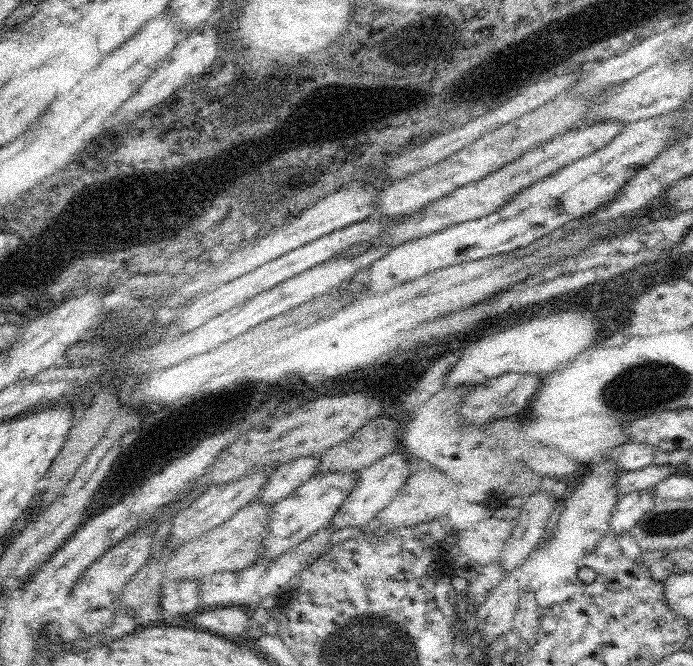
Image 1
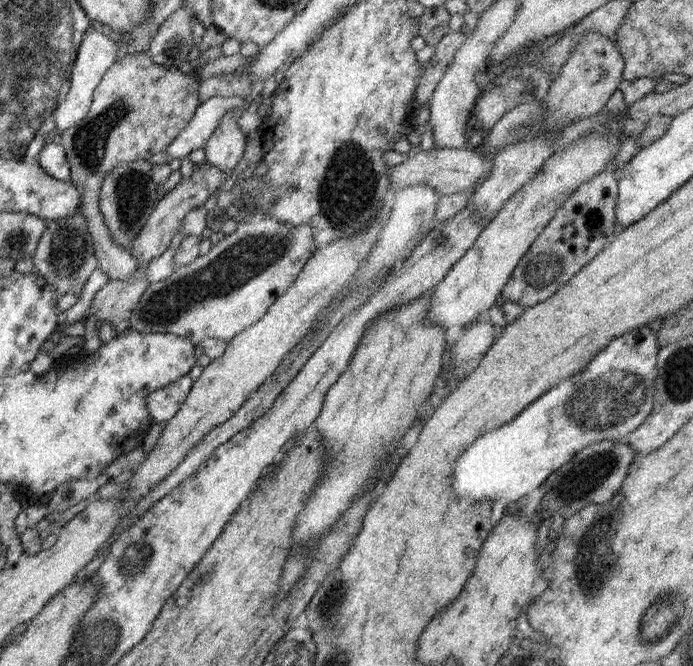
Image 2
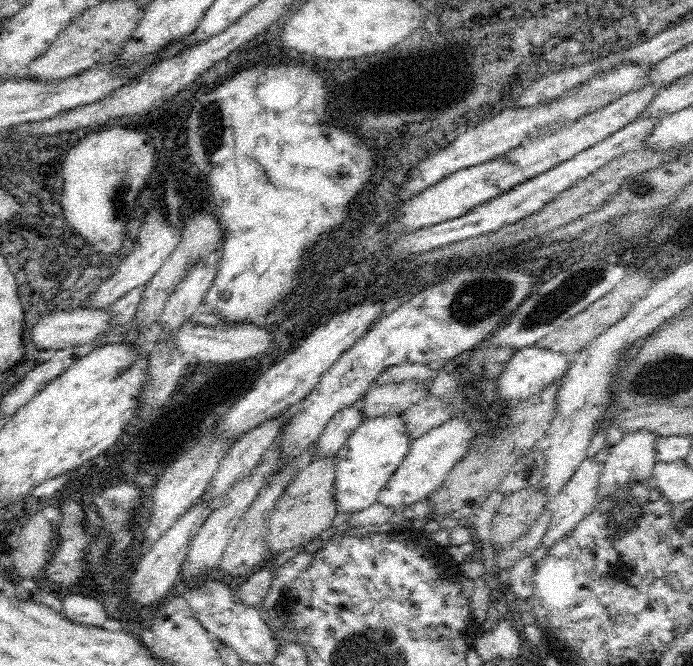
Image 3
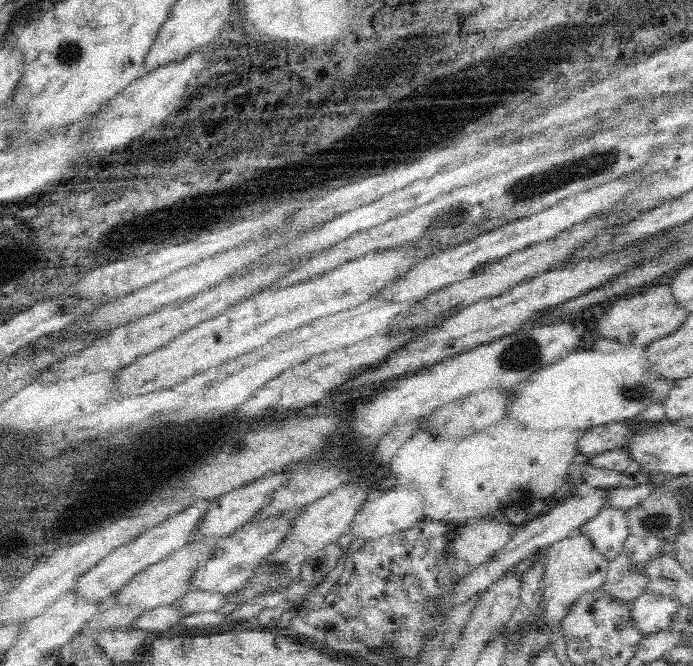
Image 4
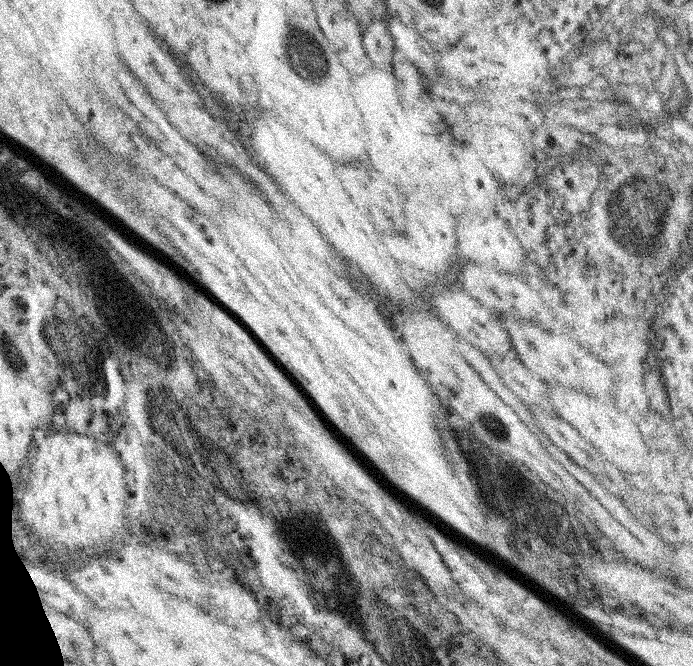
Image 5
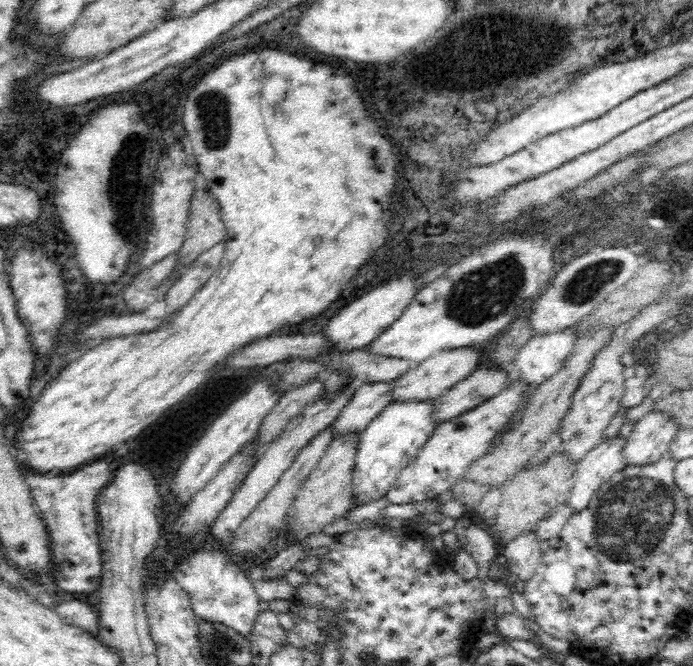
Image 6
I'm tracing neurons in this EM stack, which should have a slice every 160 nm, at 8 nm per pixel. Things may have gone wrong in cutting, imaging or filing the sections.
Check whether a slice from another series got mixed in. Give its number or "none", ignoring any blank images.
2

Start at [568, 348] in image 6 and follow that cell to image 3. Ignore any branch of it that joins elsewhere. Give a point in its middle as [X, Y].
[533, 370]

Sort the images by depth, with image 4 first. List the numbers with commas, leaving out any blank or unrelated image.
4, 5, 1, 3, 6

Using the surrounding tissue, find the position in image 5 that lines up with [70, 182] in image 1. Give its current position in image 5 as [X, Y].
[300, 628]

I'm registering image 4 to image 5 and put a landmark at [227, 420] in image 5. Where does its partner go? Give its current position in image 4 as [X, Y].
[292, 179]

